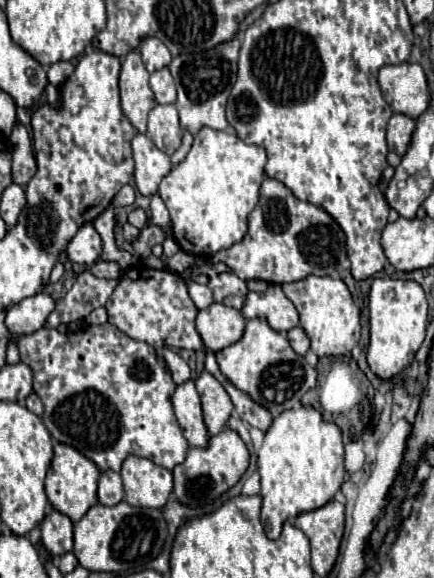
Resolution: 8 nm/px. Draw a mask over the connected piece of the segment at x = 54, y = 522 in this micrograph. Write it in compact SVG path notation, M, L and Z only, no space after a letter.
M51 511L43 523L43 547L53 559L59 559L65 553L73 551L73 523L59 511Z

